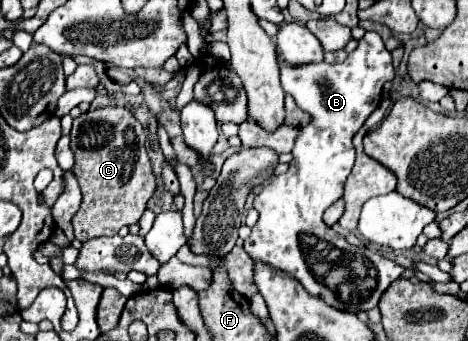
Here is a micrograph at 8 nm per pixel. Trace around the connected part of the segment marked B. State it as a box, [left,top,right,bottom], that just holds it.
[244,32,404,314]

